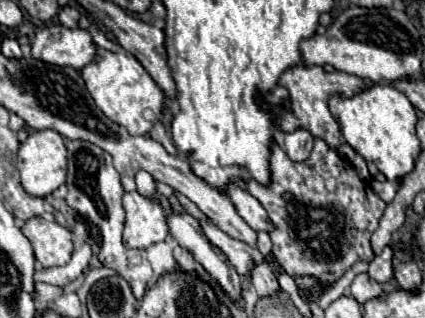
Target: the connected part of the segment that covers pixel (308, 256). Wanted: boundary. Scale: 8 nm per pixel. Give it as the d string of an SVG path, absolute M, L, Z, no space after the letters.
M321 138L305 162L287 158L279 144L271 144L271 182L267 186L247 180L245 188L255 196L269 214L273 230L273 254L291 278L311 274L317 282L331 286L339 280L357 260L371 262L371 234L385 210L383 200L357 176L353 166Z

